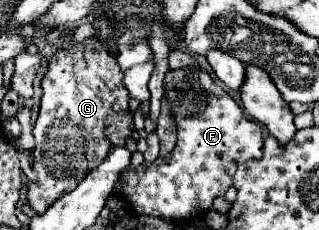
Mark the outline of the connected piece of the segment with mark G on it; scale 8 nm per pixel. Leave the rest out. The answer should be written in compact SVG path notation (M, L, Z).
M64 34L58 52L48 60L48 70L42 78L42 92L42 104L32 132L36 138L34 172L38 176L38 184L28 184L28 202L36 210L36 214L46 212L46 208L54 200L58 200L58 196L64 196L68 192L66 178L86 176L90 168L96 168L106 158L106 152L110 152L112 146L126 146L126 138L130 138L134 132L130 96L126 88L122 88L120 67L116 58L110 56L110 52L106 52L106 46L102 46L102 42L96 38L74 44L72 34Z

